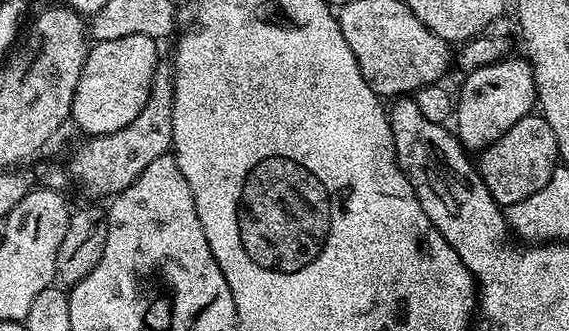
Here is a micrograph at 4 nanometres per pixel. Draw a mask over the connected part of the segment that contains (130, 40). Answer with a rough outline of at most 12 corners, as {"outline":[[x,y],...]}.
{"outline":[[157,38],[95,42],[71,120],[118,131],[146,107]]}

